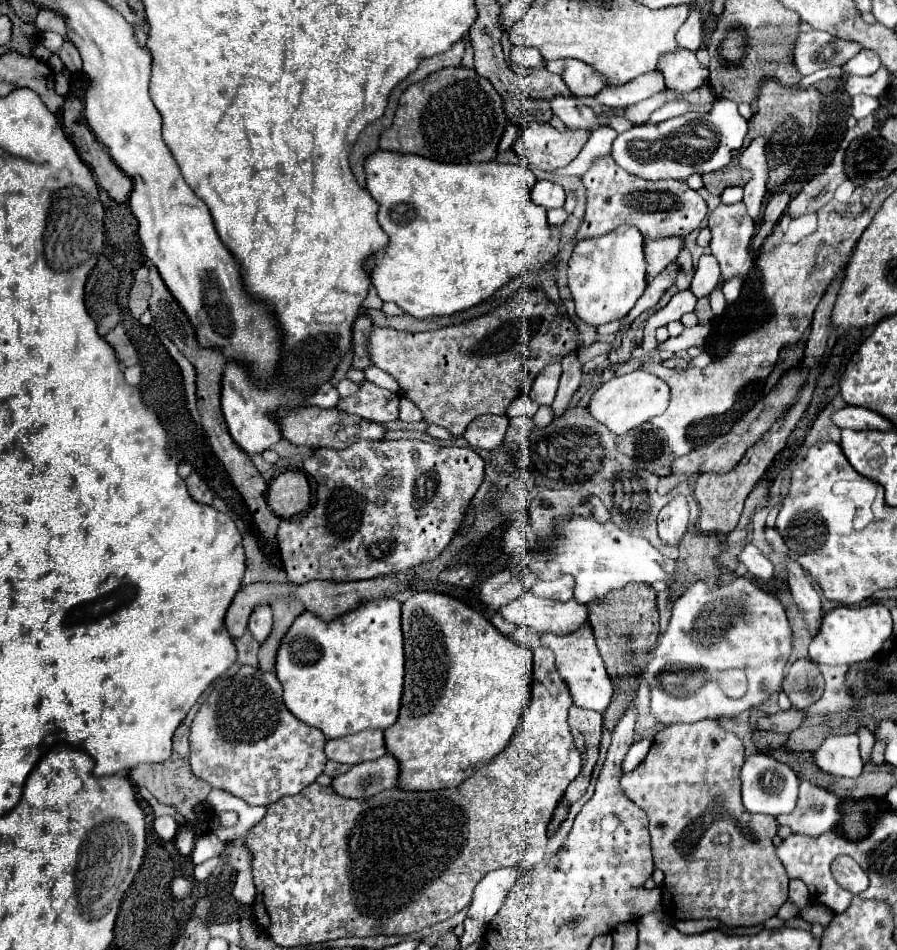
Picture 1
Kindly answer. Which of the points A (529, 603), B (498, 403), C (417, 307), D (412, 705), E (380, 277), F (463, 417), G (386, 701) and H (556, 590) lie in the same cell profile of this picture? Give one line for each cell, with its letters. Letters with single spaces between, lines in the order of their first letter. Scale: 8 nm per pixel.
A
B F
C E
D
G
H

